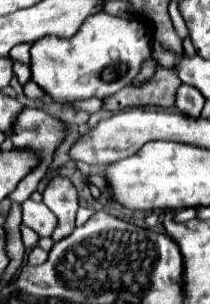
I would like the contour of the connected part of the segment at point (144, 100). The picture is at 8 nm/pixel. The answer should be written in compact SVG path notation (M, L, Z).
M156 64L154 76L140 86L126 86L114 96L102 100L102 110L118 112L128 106L162 106L172 108L176 102L176 90L180 86L176 68L162 68Z

